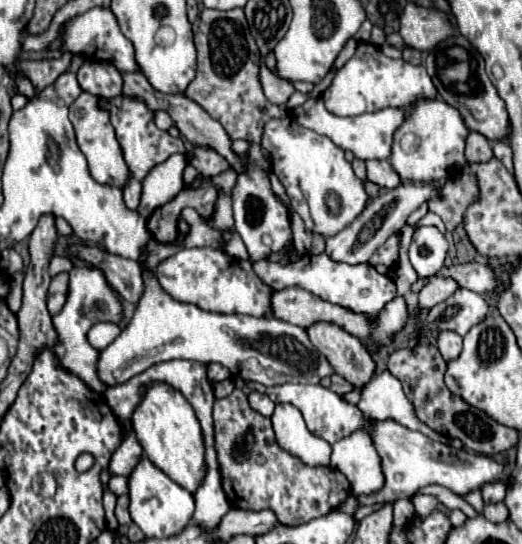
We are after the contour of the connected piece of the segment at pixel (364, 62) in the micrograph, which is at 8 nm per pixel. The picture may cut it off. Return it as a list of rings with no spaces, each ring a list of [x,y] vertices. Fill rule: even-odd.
[[[358,43],[354,57],[334,73],[334,79],[322,93],[322,99],[330,113],[340,117],[356,117],[386,107],[410,109],[410,105],[414,105],[414,97],[436,95],[438,91],[422,65],[410,65],[404,59],[390,59],[380,51],[380,47],[372,43]]]

